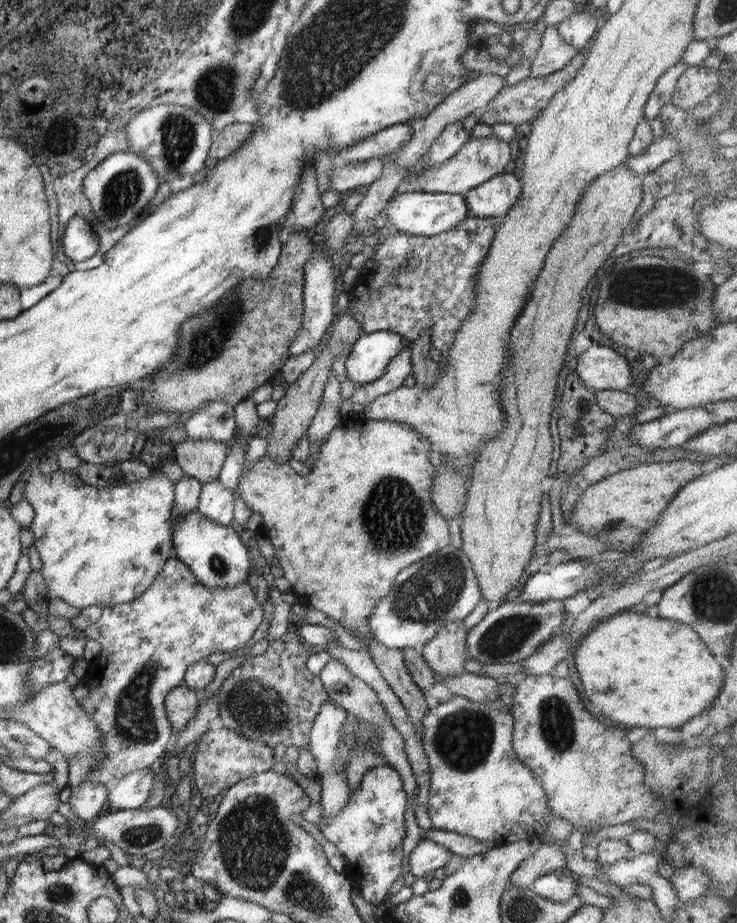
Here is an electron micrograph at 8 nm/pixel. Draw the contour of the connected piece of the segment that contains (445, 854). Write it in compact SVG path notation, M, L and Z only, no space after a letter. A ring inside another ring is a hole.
M423 838L410 854L410 871L414 876L428 877L429 874L447 866L453 854L444 847L428 838Z

